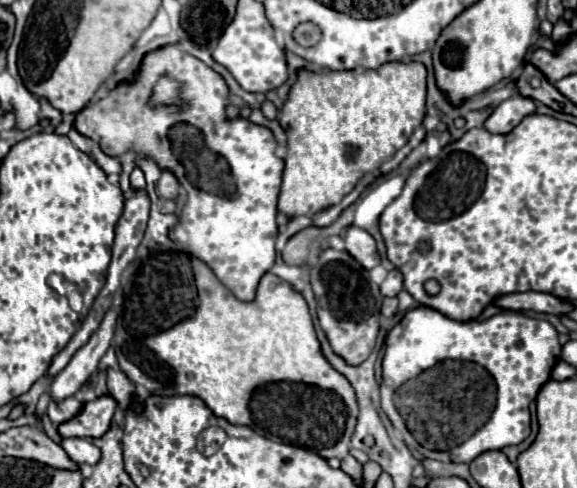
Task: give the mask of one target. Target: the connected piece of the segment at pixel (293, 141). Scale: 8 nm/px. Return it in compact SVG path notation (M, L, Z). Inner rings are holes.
M418 61L386 63L378 69L350 71L308 71L300 69L288 99L280 111L280 125L288 137L288 155L282 177L278 211L288 217L314 215L332 203L340 203L358 179L390 159L422 123L426 113L426 67Z

